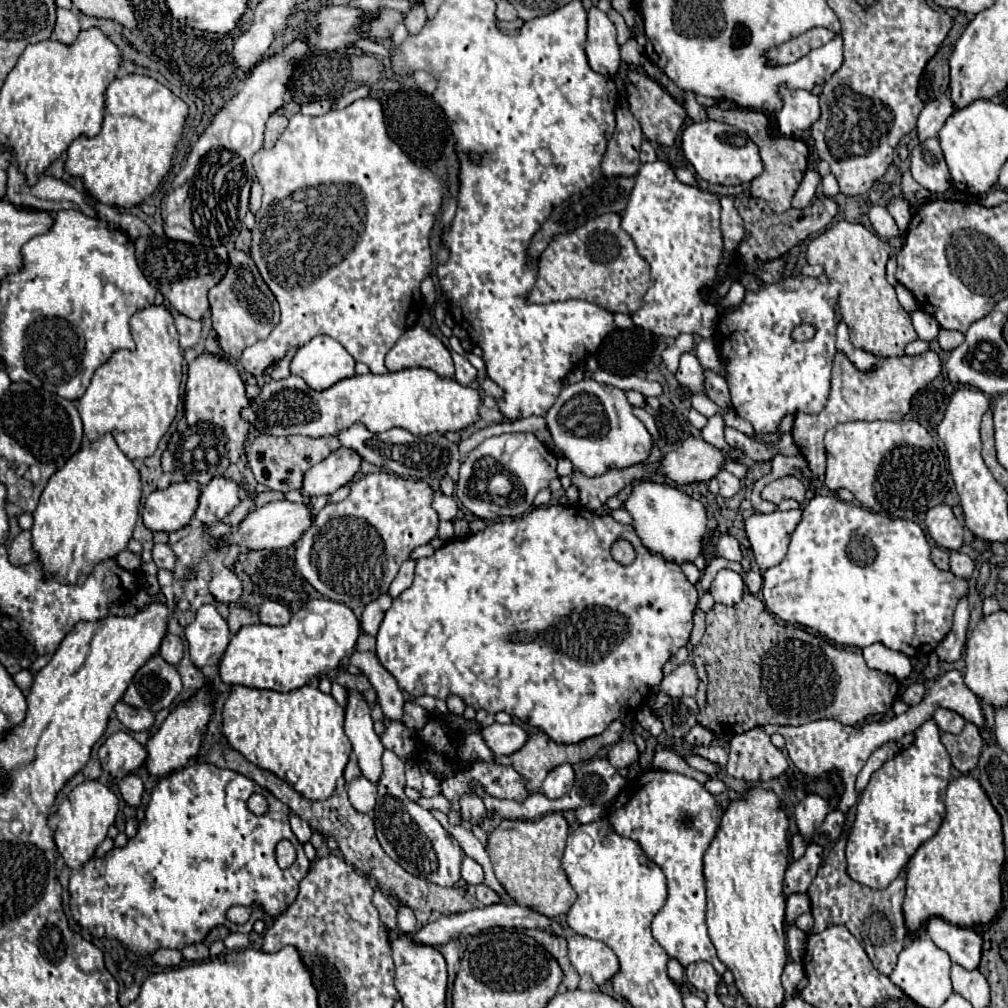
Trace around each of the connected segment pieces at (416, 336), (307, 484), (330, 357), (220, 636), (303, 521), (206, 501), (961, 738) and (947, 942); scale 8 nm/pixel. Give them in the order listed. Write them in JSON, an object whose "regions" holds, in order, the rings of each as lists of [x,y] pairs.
{"regions":[[[[412,327],[386,355],[388,371],[402,371],[410,367],[426,367],[436,371],[440,377],[454,375],[454,363],[450,349],[428,329]]],[[[340,447],[304,475],[300,493],[304,497],[330,495],[342,485],[348,485],[358,471],[360,471],[360,457],[356,453],[350,453],[350,449]]],[[[318,335],[302,345],[290,363],[292,375],[298,375],[314,391],[324,391],[334,383],[354,377],[354,357],[332,337]]],[[[202,605],[196,611],[196,619],[184,627],[190,659],[196,667],[216,665],[230,643],[230,631],[226,619],[214,605]]],[[[274,501],[260,509],[254,509],[246,515],[246,519],[240,523],[240,529],[228,537],[224,537],[224,543],[238,543],[248,549],[282,549],[296,543],[306,529],[312,525],[312,505],[306,503],[290,503],[290,501]]],[[[214,477],[202,491],[194,517],[202,525],[222,521],[240,503],[240,489],[236,481],[226,481],[224,477]]],[[[966,723],[964,731],[958,735],[942,733],[942,743],[952,757],[952,765],[960,773],[970,773],[976,767],[978,757],[984,749],[984,739],[980,735],[980,727],[976,727],[974,723]]],[[[930,917],[924,923],[924,933],[950,955],[952,963],[966,969],[978,967],[982,955],[982,937],[974,929],[952,925],[940,917]]]]}

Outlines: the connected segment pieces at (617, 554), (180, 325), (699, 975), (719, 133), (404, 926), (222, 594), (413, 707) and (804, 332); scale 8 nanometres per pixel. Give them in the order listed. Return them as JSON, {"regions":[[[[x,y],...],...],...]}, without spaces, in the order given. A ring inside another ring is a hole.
{"regions":[[[[616,541],[614,547],[612,547],[612,555],[618,563],[624,563],[624,565],[634,561],[634,557],[636,557],[636,553],[634,553],[634,549],[628,541]]],[[[176,315],[176,329],[180,333],[180,347],[188,349],[198,343],[200,331],[202,331],[202,321],[194,321],[186,315]]],[[[696,961],[686,967],[686,979],[706,995],[716,993],[716,987],[720,983],[720,975],[714,971],[714,967],[706,961]]],[[[704,121],[704,123],[690,123],[682,133],[682,151],[686,159],[694,165],[696,173],[720,185],[744,185],[756,179],[764,171],[764,163],[760,159],[758,147],[754,141],[740,129],[718,123],[718,121]]],[[[400,905],[398,909],[398,928],[401,932],[412,934],[416,927],[416,918],[412,909],[406,905]]],[[[222,569],[218,571],[212,581],[210,581],[210,591],[212,595],[218,599],[218,601],[224,601],[224,603],[234,603],[240,599],[242,595],[242,585],[240,585],[240,579],[234,575],[234,571],[230,569]]],[[[408,699],[406,701],[406,705],[404,705],[404,715],[402,715],[402,723],[410,729],[410,731],[418,731],[418,729],[422,729],[422,725],[426,723],[426,719],[428,719],[428,711],[424,709],[424,707],[420,707],[420,705],[416,705],[412,699]]],[[[806,323],[794,327],[794,331],[792,331],[794,341],[808,341],[808,339],[812,339],[812,335],[814,335],[814,327],[806,325]]]]}

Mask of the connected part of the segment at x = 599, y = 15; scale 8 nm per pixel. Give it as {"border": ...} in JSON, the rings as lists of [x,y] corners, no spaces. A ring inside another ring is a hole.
{"border":[[[596,7],[588,11],[586,57],[588,57],[590,67],[604,77],[614,75],[620,67],[620,49],[616,43],[616,27],[608,19],[608,15]]]}

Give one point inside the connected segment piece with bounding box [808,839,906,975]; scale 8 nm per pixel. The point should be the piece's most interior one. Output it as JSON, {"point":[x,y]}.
{"point":[835,898]}

